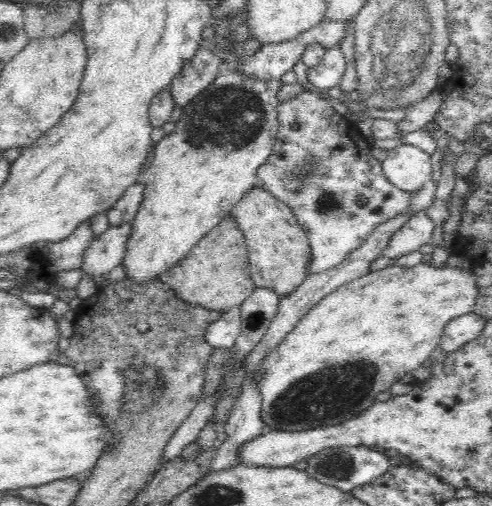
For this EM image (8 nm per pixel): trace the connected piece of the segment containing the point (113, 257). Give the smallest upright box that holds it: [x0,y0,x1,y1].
[80,223,132,280]

